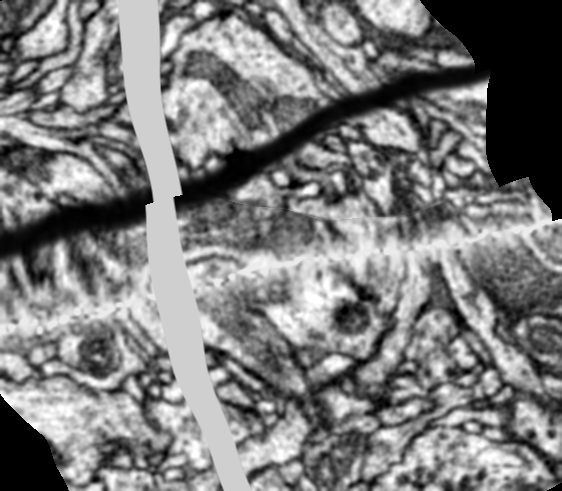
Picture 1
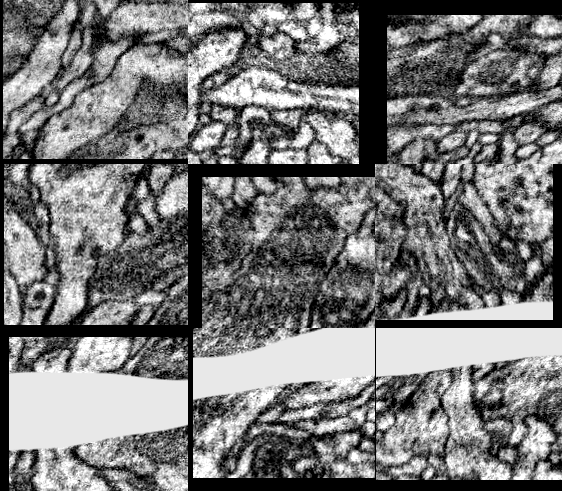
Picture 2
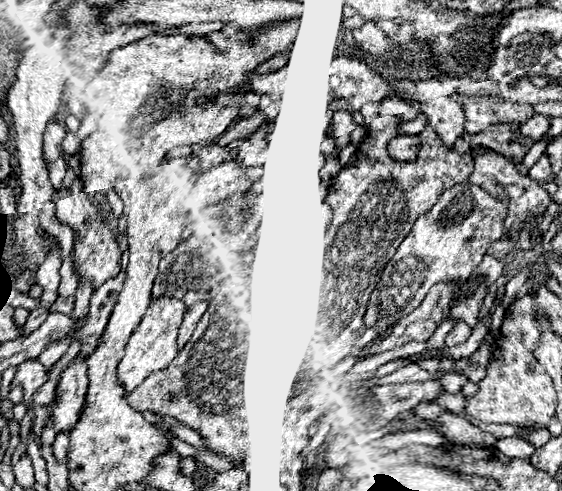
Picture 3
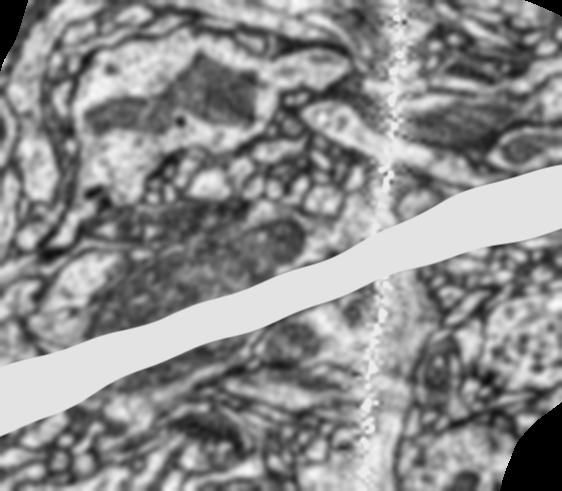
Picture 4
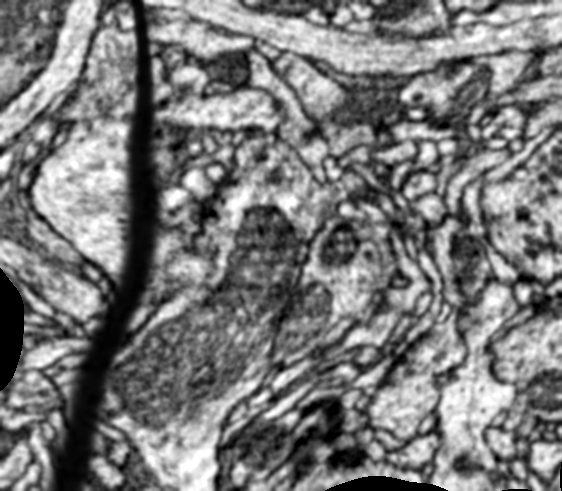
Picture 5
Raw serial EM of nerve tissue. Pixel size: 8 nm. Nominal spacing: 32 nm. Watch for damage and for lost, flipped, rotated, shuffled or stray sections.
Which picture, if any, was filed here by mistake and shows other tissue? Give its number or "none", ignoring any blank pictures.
none

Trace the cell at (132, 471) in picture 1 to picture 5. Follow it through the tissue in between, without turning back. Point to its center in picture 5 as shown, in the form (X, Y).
(422, 449)

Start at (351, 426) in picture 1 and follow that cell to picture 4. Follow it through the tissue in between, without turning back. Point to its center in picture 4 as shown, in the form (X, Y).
(439, 337)

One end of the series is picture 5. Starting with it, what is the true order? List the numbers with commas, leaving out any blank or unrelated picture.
5, 3, 2, 4, 1

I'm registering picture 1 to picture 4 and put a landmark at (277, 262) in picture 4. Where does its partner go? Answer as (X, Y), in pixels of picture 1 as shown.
(262, 244)

